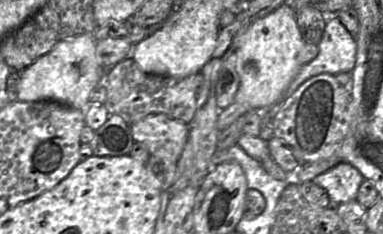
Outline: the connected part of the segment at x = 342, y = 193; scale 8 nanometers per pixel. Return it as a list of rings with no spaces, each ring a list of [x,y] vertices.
[[[339,162],[327,171],[317,175],[312,181],[323,187],[330,199],[330,206],[356,200],[358,189],[365,178],[351,164]]]

